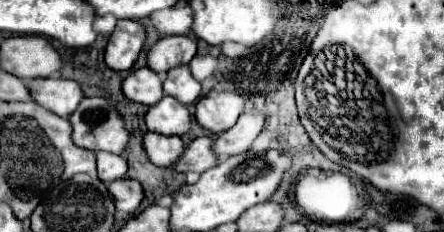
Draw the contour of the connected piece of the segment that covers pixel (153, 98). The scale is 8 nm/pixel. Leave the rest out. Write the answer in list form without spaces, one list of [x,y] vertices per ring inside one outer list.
[[[147,66],[133,70],[125,80],[123,80],[123,94],[139,104],[145,106],[153,106],[155,102],[159,102],[159,98],[163,98],[163,82],[161,78],[149,70]]]

